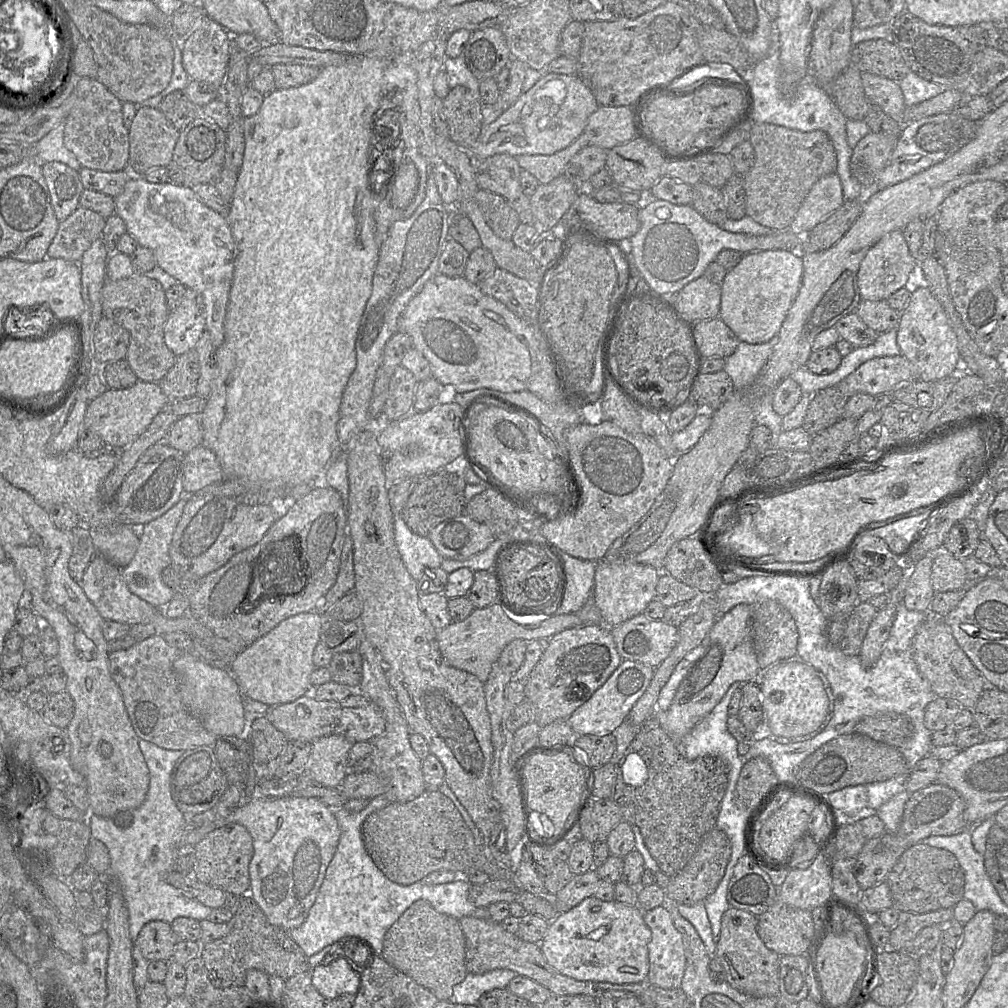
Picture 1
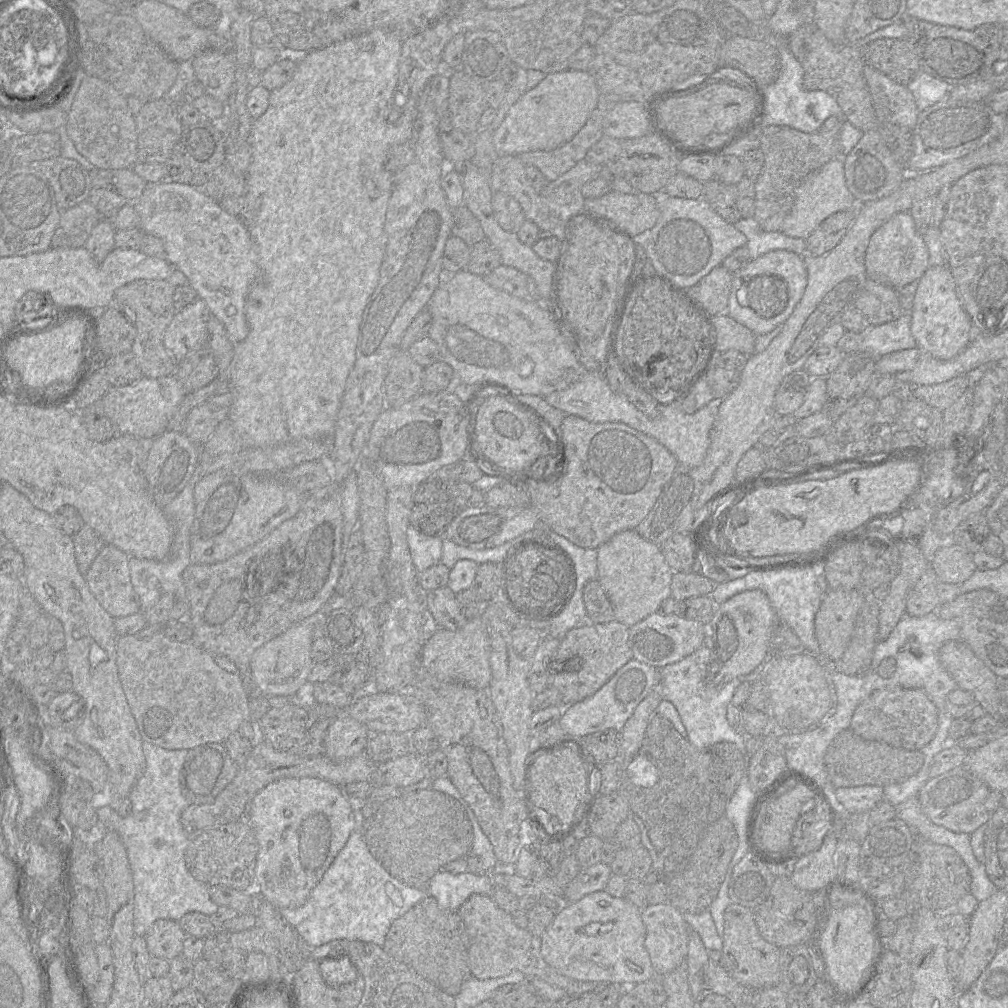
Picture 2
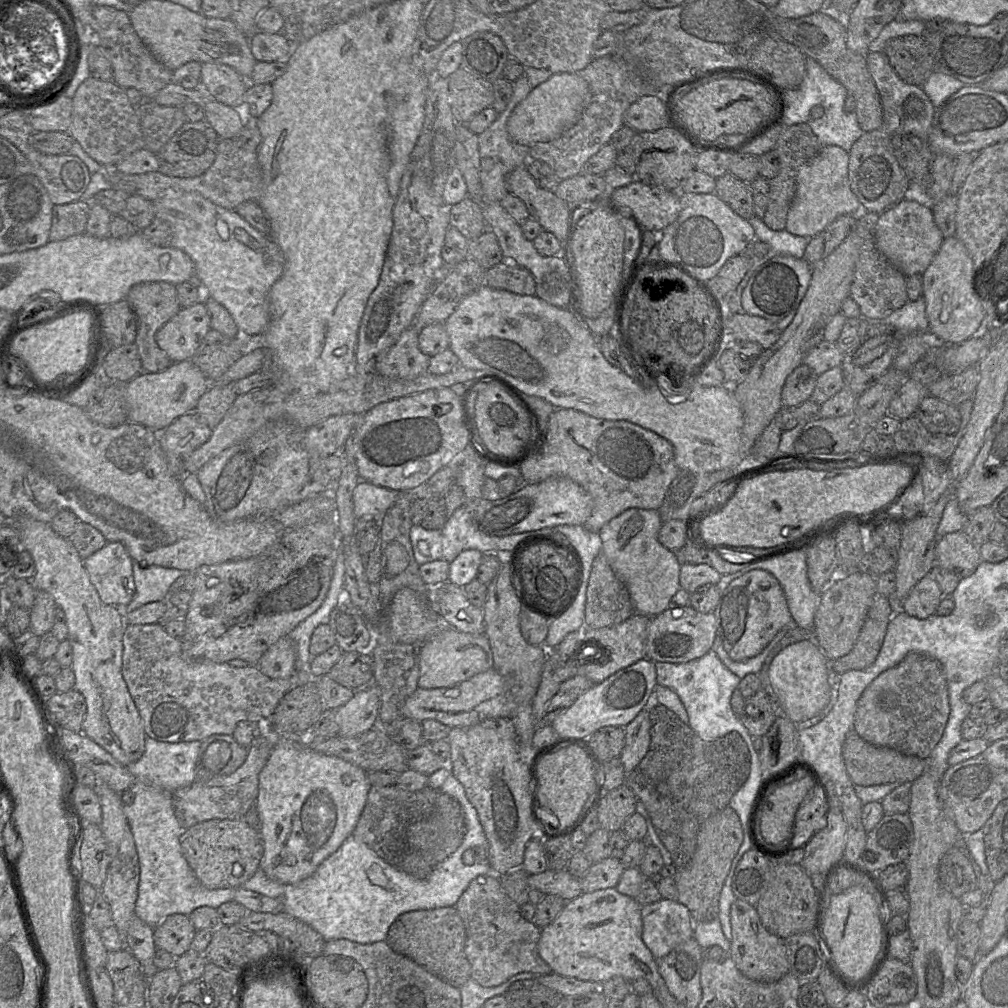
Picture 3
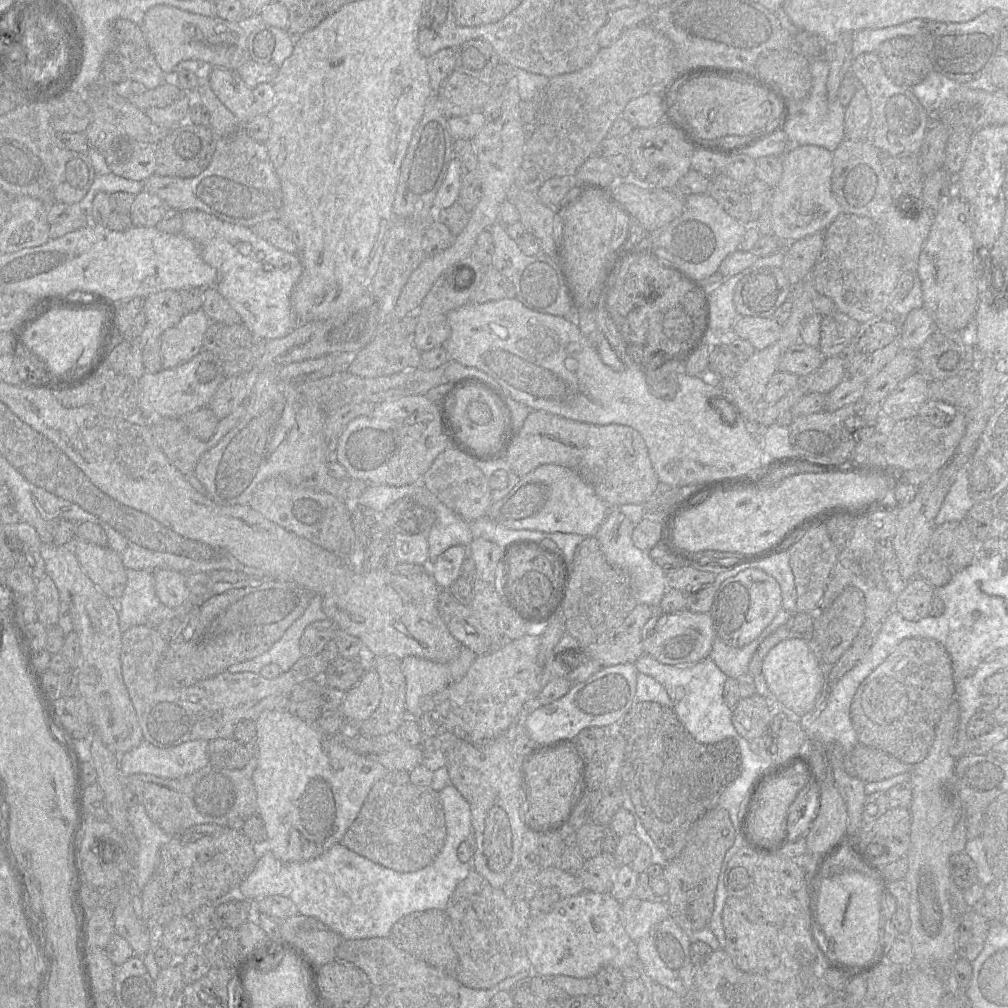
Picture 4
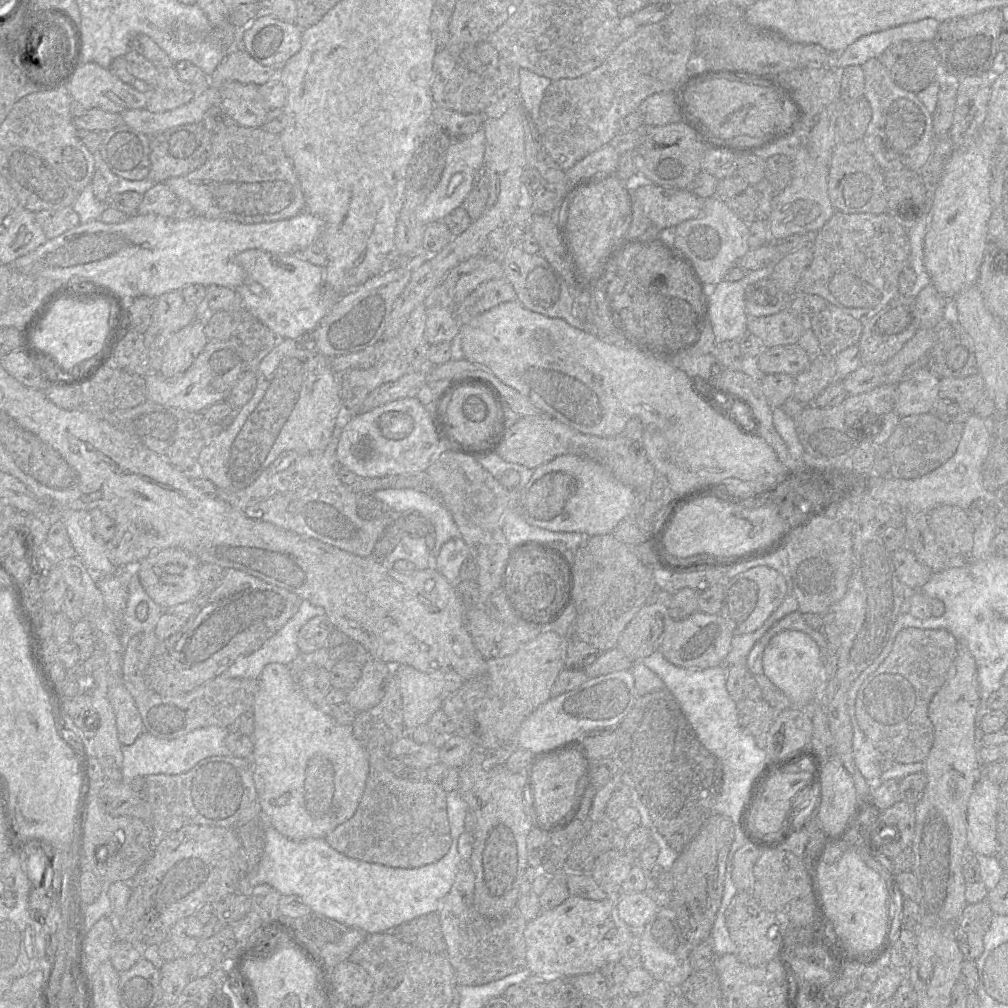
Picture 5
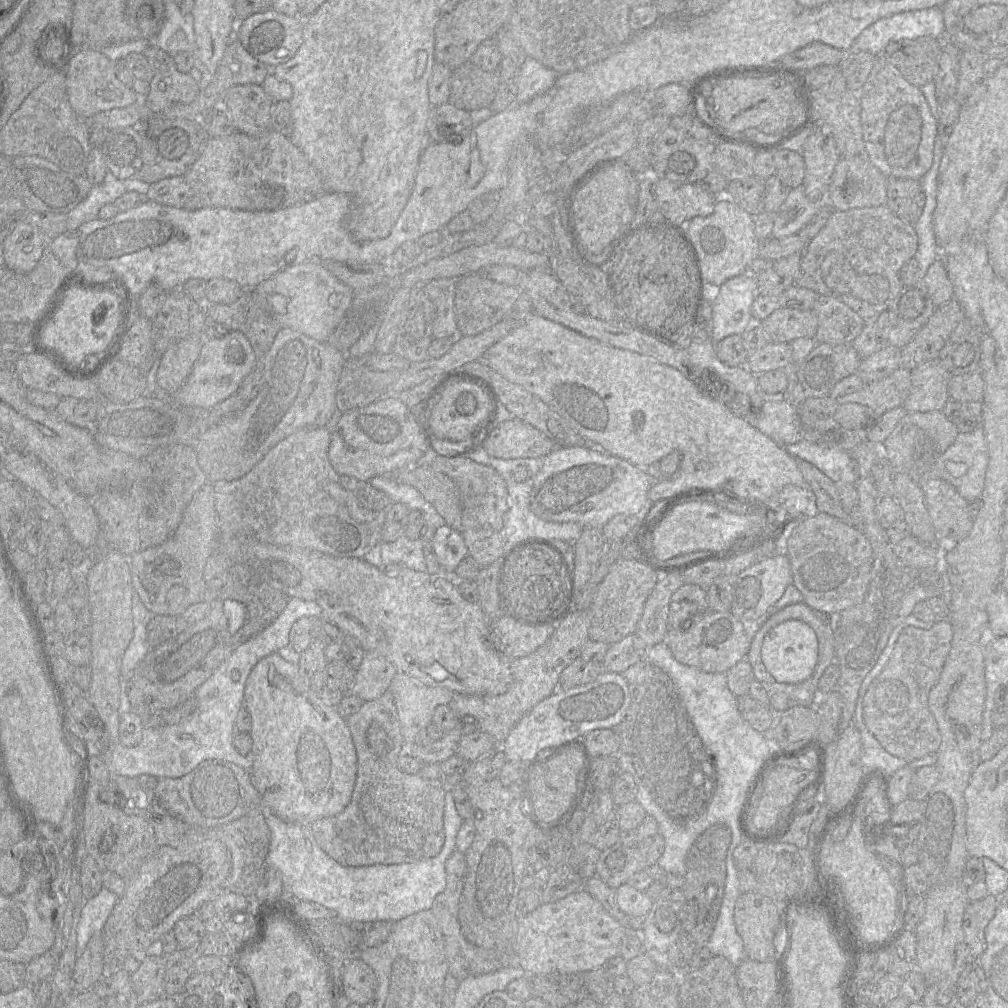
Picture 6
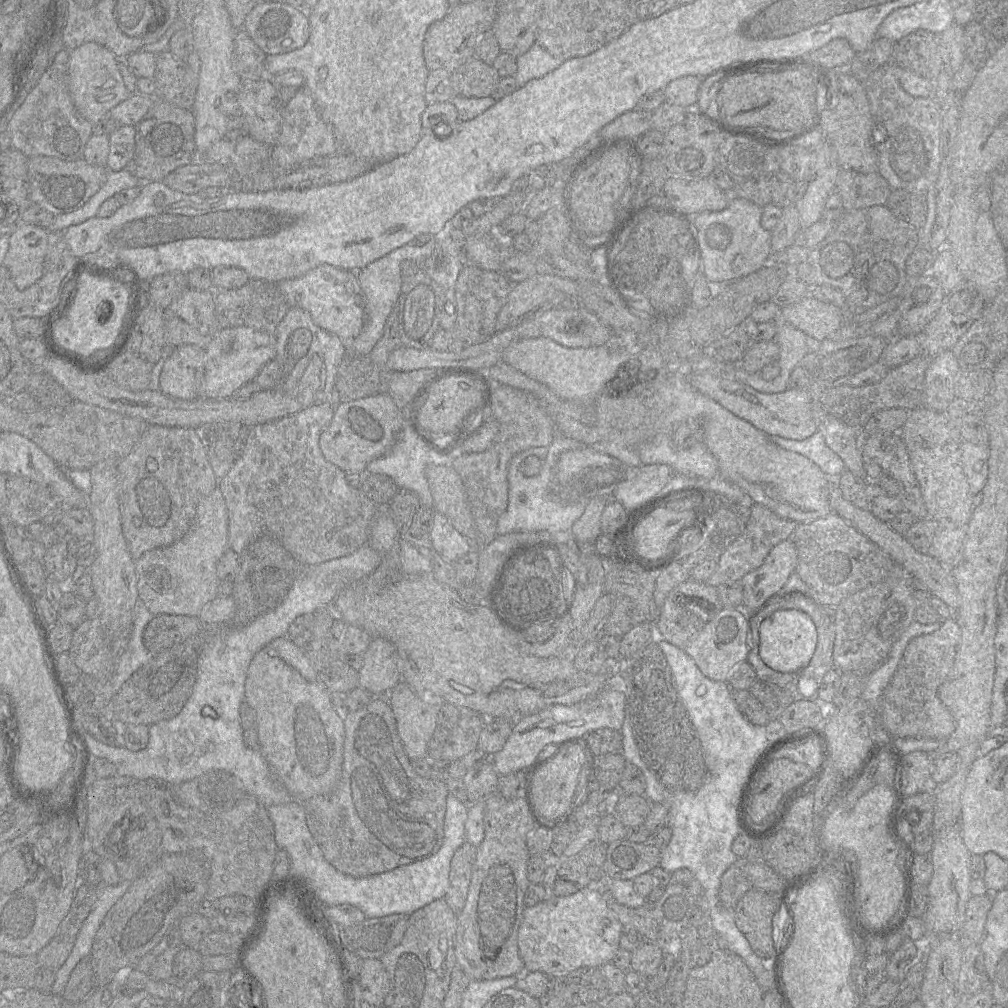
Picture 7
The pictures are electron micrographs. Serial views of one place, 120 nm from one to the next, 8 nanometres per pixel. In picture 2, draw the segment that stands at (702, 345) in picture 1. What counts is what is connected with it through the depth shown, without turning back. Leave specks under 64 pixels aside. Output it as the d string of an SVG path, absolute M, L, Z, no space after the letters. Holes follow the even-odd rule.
M727 314L707 318L711 331L710 345L715 354L730 349L737 350L746 356L754 354L756 335Z

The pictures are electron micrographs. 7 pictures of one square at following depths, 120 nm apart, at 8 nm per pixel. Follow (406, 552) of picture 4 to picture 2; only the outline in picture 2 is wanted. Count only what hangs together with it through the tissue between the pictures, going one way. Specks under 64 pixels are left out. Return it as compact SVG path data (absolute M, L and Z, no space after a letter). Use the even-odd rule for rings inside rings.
M413 526L406 532L411 558L418 573L441 562L442 536L428 536Z

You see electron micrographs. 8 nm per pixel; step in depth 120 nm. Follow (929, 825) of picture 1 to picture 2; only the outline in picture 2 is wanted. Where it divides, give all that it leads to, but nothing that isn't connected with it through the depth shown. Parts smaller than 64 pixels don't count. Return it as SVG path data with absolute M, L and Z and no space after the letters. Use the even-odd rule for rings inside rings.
M966 766L930 778L918 794L922 812L928 819L953 832L971 834L978 827L987 823L993 813L1001 806L1003 793L990 788Z

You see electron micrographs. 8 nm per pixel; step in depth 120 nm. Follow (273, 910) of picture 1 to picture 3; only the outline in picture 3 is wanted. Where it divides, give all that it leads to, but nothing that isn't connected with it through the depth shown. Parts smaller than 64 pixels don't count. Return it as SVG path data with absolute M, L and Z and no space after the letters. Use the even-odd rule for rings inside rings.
M276 733L274 746L258 778L257 808L261 825L259 835L263 856L259 868L266 876L282 884L294 884L310 876L349 837L361 816L372 787L368 772L339 757L314 751L306 745L306 736Z

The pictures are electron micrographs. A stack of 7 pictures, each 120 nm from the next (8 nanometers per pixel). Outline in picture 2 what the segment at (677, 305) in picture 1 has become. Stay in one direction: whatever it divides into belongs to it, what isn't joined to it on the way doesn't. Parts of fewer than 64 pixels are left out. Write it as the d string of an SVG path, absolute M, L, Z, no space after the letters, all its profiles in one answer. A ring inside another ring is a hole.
M719 265L697 284L683 289L681 292L707 318L727 314L732 277L733 273Z

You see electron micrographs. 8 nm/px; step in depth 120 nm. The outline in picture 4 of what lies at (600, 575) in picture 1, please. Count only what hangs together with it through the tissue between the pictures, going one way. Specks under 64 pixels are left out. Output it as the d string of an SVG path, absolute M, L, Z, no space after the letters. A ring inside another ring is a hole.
M624 504L611 507L596 532L595 538L607 562L629 575L637 603L658 607L667 590L666 574L649 556L649 551L637 548L631 538L634 528L643 519L643 507L643 504Z

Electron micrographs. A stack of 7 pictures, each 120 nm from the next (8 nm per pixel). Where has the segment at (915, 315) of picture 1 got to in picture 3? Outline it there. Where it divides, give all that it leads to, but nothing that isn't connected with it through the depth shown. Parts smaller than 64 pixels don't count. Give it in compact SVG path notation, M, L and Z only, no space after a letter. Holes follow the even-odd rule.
M955 236L944 239L921 277L928 332L936 343L960 344L981 331L984 311L982 301L972 290L973 263L970 254L959 239Z

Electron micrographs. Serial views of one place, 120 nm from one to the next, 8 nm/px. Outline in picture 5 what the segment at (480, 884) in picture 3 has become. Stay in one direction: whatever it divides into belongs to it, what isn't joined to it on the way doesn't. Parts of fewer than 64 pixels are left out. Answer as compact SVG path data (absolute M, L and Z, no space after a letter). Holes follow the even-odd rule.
M462 860L454 882L438 911L441 932L446 944L446 957L453 967L457 985L484 985L527 968L524 930L527 920L517 904L502 917L482 915L474 904L475 875L468 860Z

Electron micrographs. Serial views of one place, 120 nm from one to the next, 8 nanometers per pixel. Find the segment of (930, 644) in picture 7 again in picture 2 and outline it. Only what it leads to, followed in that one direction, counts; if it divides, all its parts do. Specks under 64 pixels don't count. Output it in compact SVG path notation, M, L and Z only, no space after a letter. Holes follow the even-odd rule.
M922 689L875 690L855 709L851 731L868 741L884 742L892 747L921 750L935 736L938 729L938 712L935 704Z

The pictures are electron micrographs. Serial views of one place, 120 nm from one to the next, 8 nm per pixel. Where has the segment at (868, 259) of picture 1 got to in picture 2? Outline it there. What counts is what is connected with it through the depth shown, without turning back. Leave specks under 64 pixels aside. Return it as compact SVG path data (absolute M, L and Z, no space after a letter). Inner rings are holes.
M909 211L893 215L871 236L865 254L865 269L868 279L896 289L918 281L928 267L927 246Z

